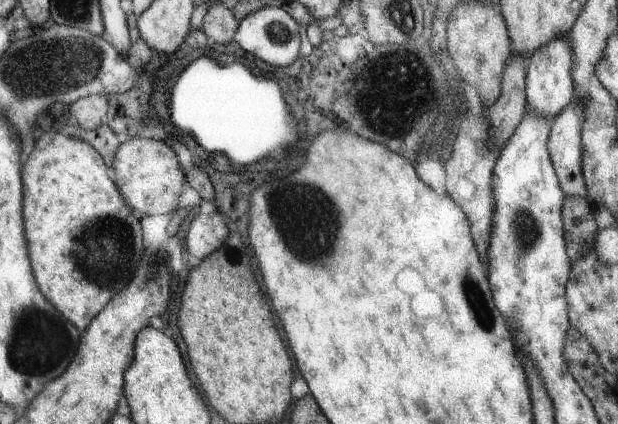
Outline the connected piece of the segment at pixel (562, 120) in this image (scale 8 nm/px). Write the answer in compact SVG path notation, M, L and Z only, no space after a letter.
M572 101L554 119L551 119L551 131L547 137L547 150L550 152L551 163L558 176L559 186L569 197L572 195L587 197L581 168L580 127L582 127L582 121L584 121L584 101L576 101L576 103Z

